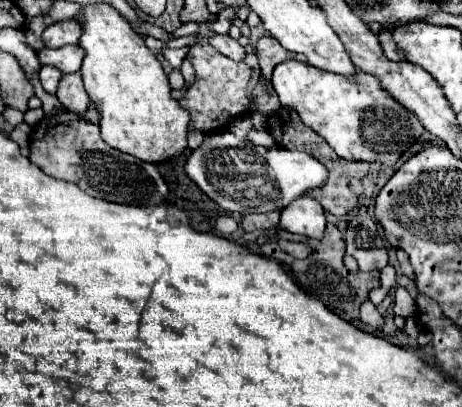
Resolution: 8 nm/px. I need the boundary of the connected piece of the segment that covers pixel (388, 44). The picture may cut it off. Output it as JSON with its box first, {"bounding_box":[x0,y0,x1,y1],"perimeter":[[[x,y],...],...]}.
{"bounding_box":[378,29,404,61],"perimeter":[[[382,29],[382,31],[378,33],[378,39],[380,39],[380,47],[382,47],[382,51],[384,51],[384,55],[386,55],[388,59],[392,59],[392,61],[402,61],[402,59],[404,59],[404,55],[398,51],[398,47],[396,47],[390,31]]]}

